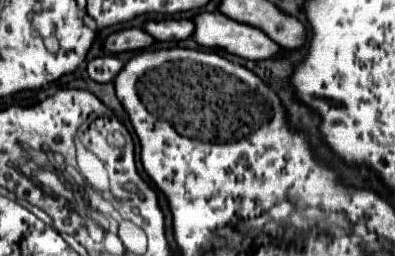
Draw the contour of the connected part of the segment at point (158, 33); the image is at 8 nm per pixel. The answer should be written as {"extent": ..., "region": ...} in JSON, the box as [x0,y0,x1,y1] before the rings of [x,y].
{"extent":[143,20,195,40],"region":[[[149,20],[143,26],[145,32],[149,32],[155,40],[187,40],[195,32],[193,20]]]}

